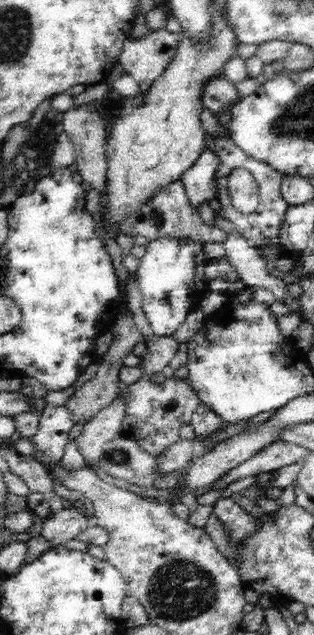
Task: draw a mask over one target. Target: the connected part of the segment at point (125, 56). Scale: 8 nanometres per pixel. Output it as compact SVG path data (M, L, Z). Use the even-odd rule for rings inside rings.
M166 29L151 31L148 35L144 35L138 39L128 37L126 43L122 45L119 58L117 59L118 70L132 76L139 85L140 93L146 94L150 91L150 87L152 87L154 81L164 73L164 69L168 67L168 63L172 61L180 39L181 33L171 33Z

